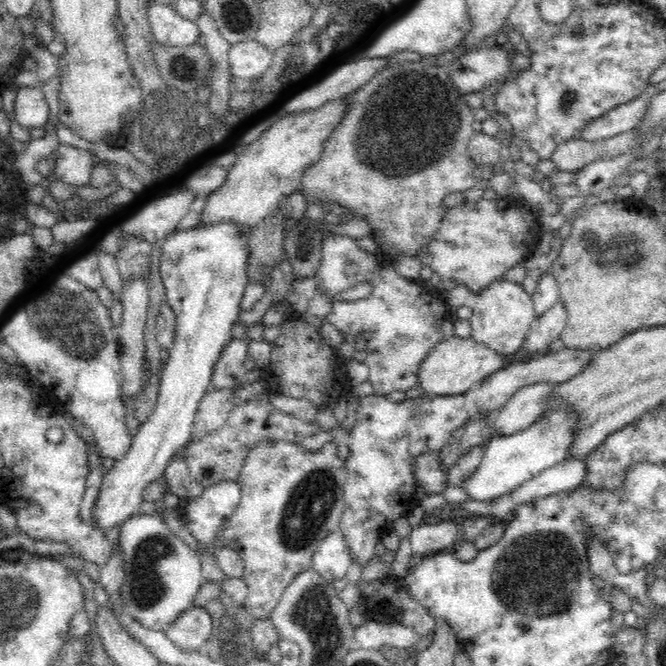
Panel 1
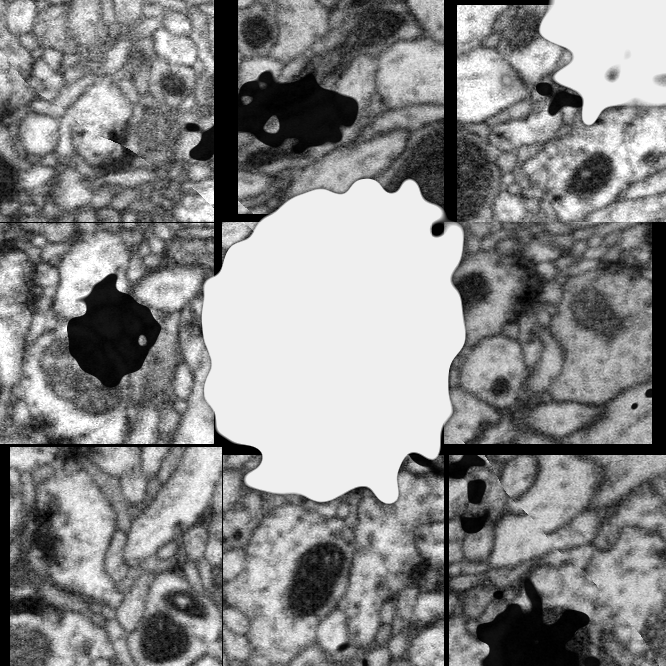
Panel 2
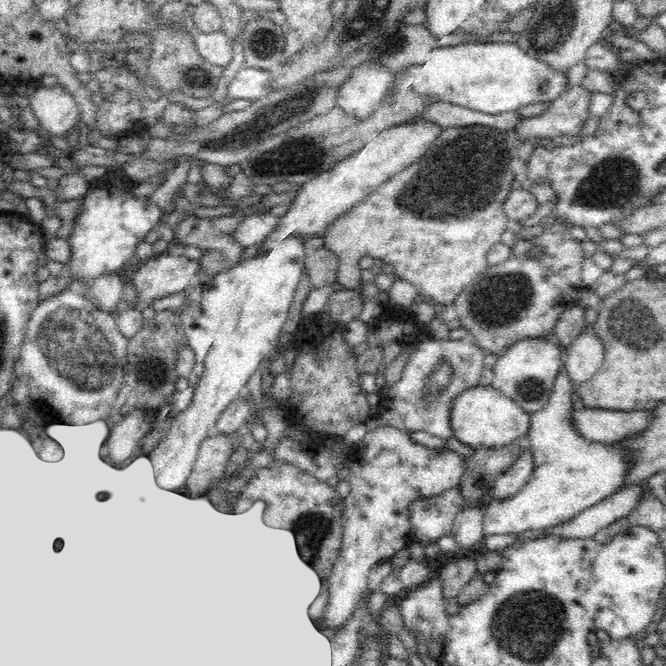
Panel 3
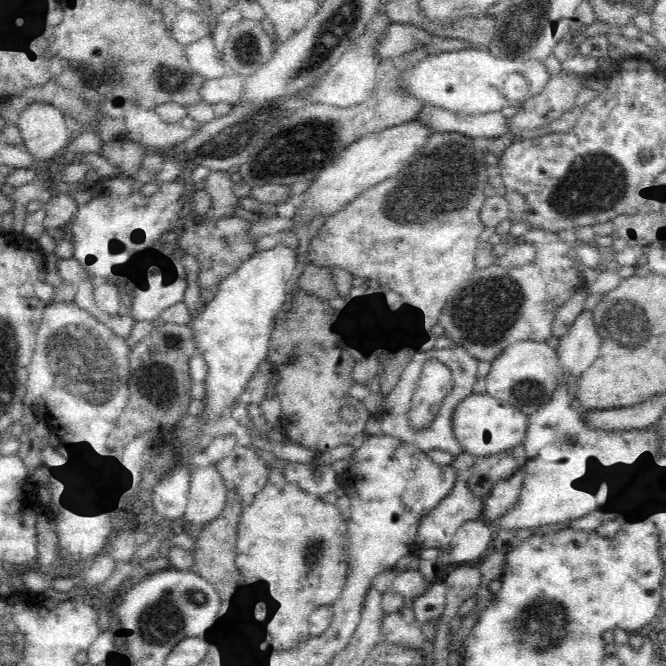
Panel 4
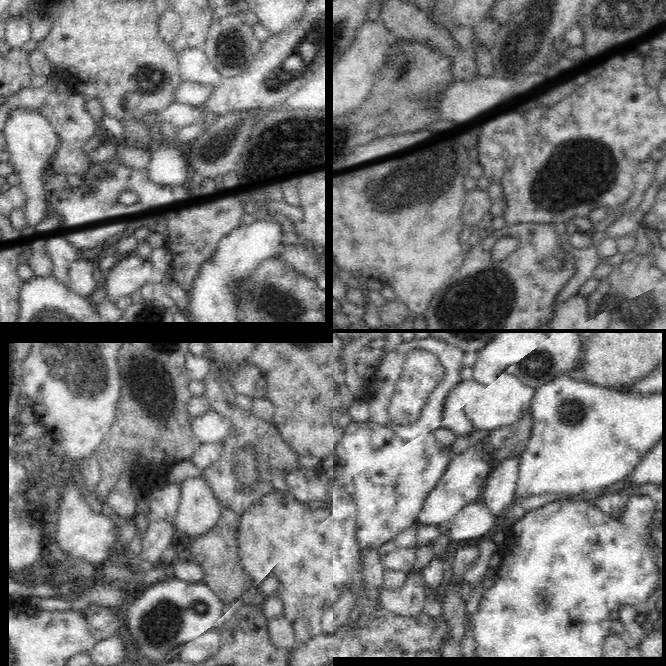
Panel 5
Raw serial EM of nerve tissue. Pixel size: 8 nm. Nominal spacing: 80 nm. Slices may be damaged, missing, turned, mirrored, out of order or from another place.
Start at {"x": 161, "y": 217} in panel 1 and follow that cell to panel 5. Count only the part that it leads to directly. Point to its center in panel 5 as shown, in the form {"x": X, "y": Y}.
{"x": 128, "y": 275}

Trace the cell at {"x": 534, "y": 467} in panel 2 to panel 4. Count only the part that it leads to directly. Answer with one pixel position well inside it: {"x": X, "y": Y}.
{"x": 498, "y": 502}

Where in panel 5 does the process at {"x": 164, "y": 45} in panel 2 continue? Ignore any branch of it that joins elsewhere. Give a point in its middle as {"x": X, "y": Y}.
{"x": 192, "y": 62}

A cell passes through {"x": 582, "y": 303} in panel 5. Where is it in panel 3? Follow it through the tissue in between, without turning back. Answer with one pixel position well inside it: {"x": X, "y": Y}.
{"x": 585, "y": 354}

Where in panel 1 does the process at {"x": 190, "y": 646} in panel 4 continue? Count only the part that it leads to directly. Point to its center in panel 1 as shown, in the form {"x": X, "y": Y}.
{"x": 191, "y": 631}

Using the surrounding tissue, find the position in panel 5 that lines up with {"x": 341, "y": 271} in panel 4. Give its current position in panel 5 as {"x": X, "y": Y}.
{"x": 319, "y": 256}

